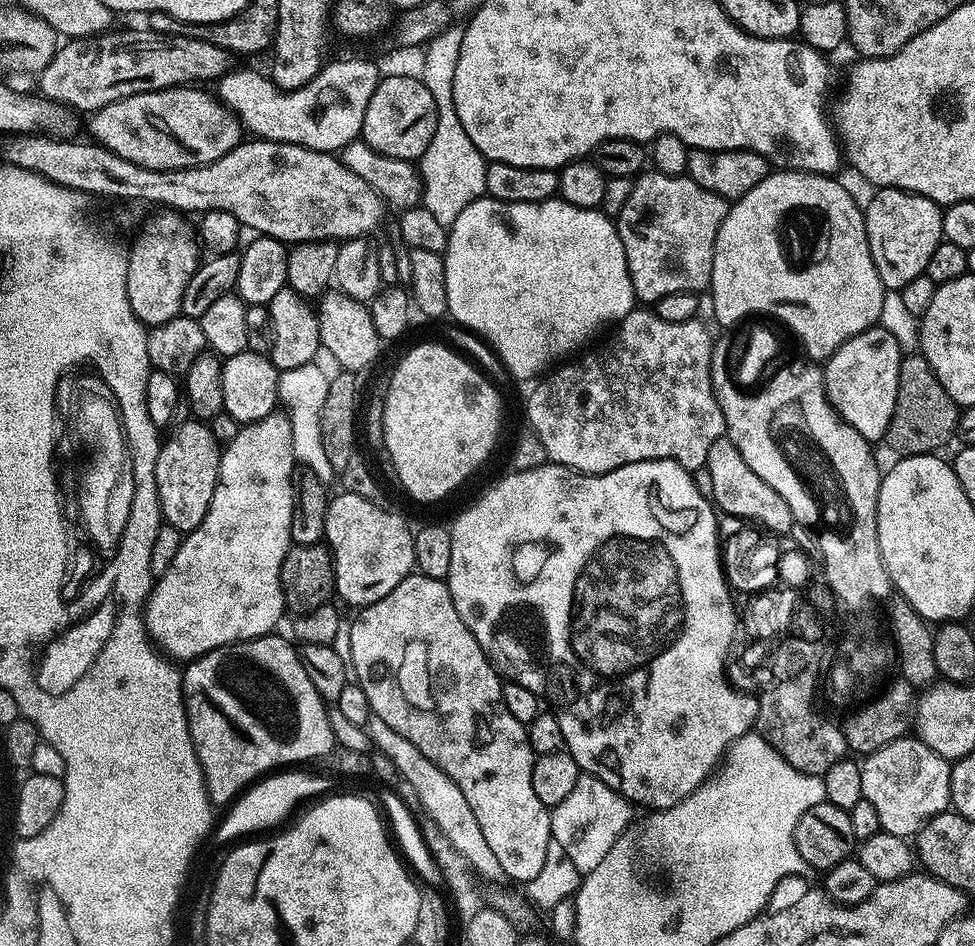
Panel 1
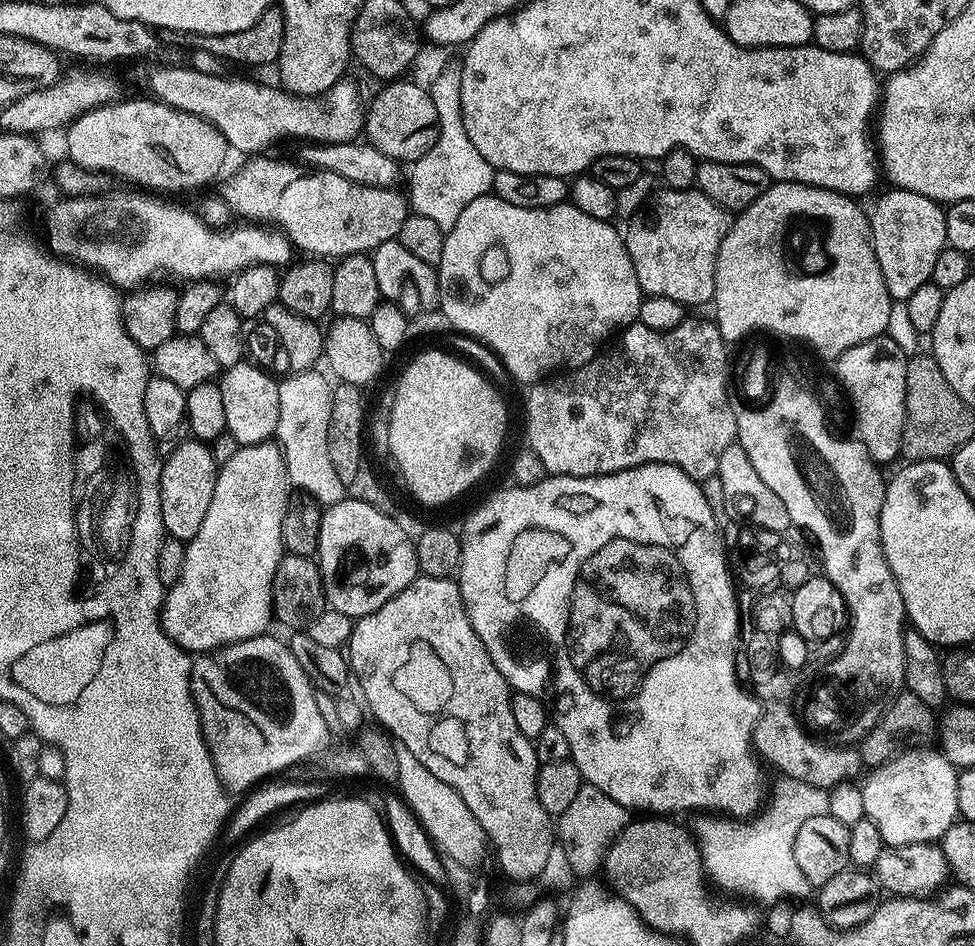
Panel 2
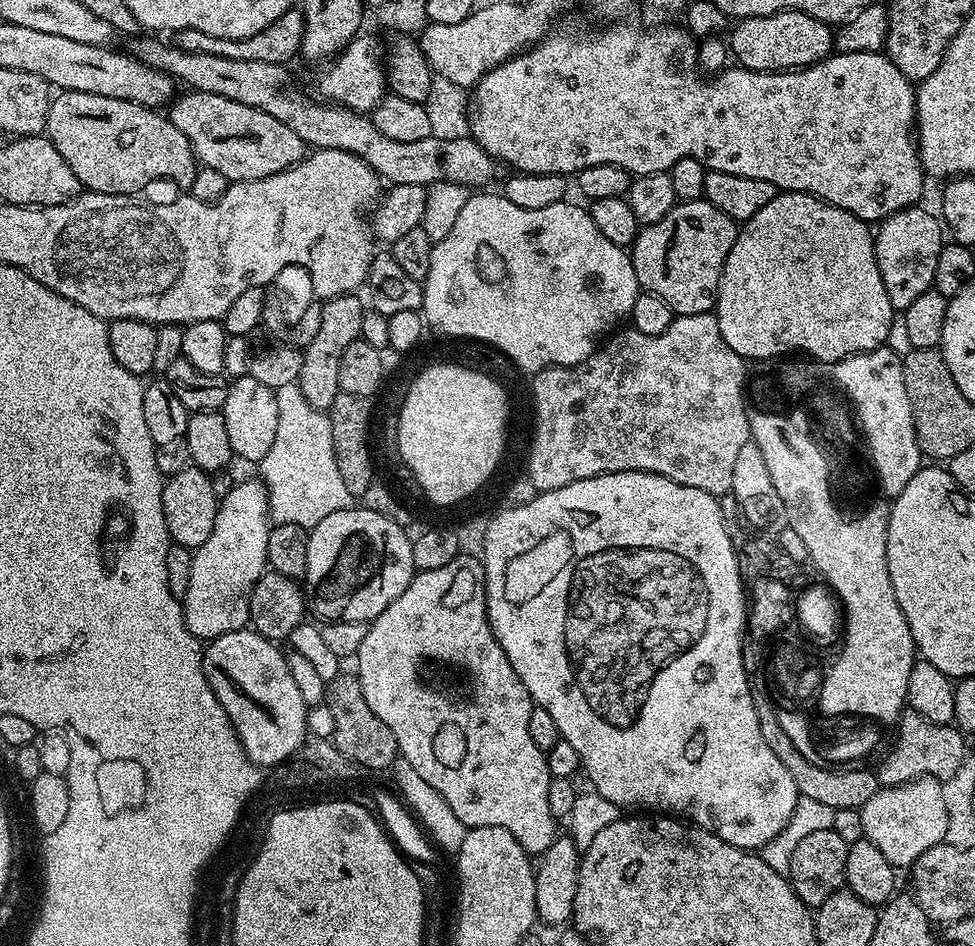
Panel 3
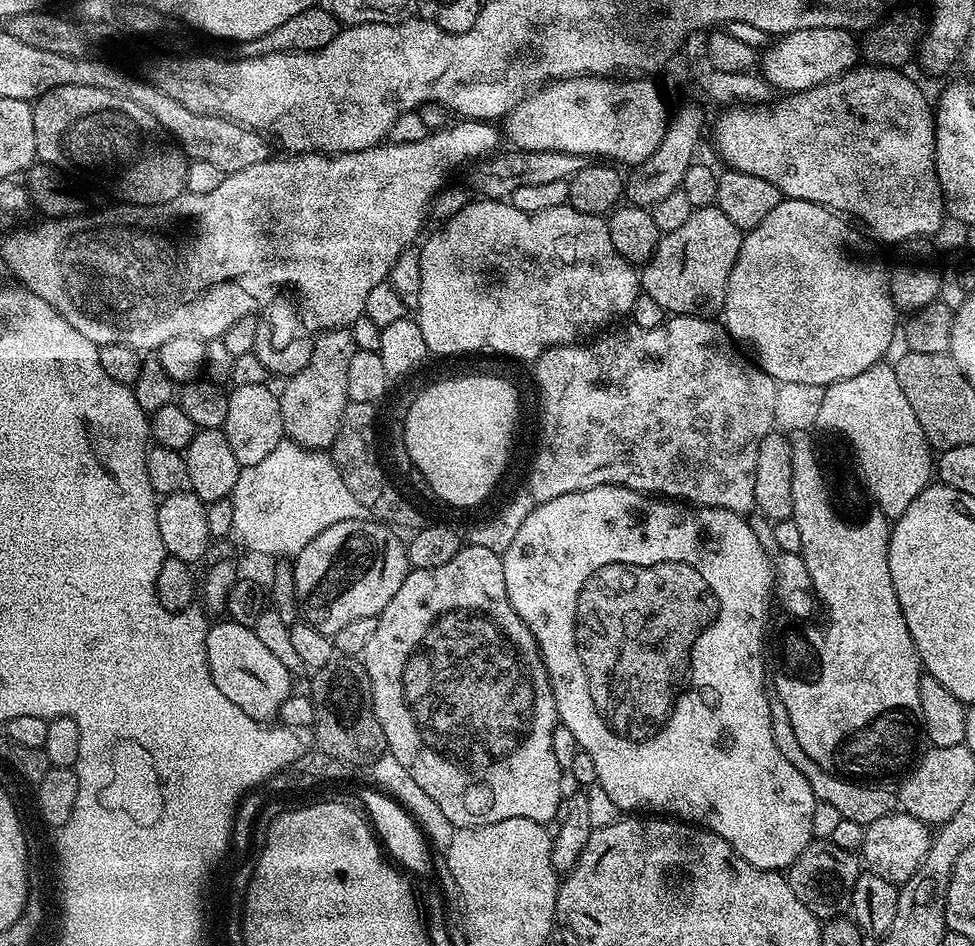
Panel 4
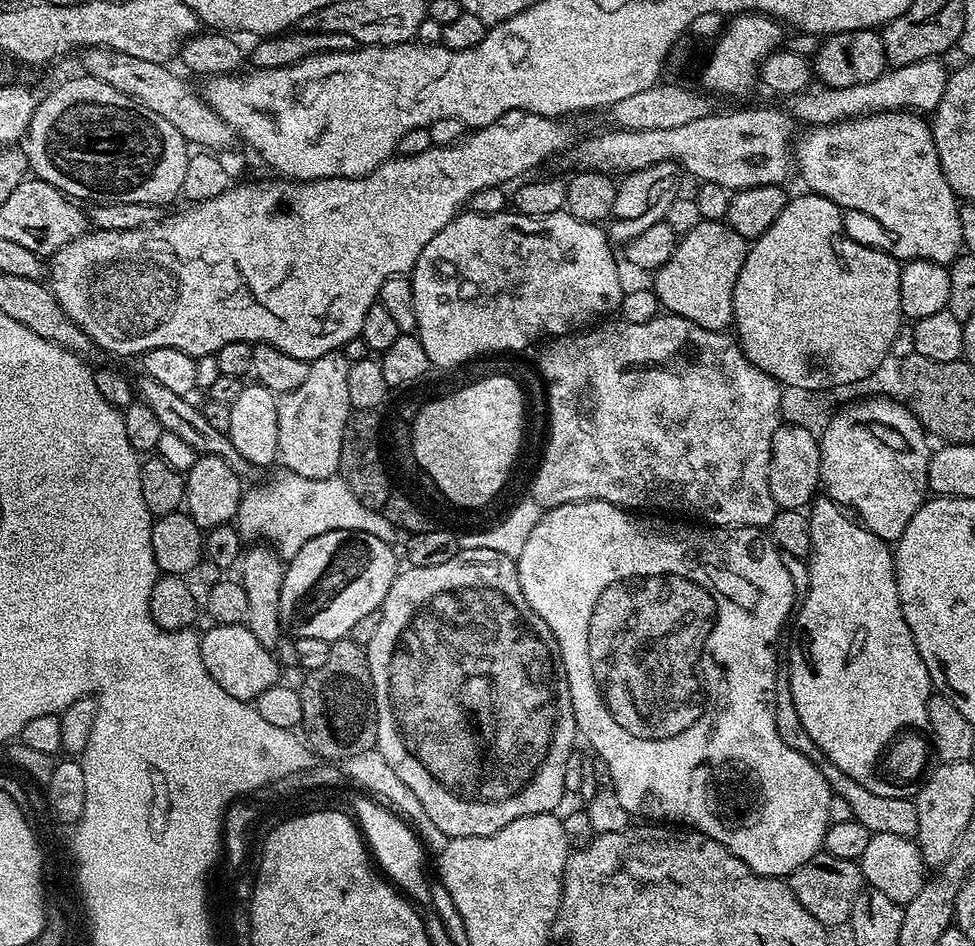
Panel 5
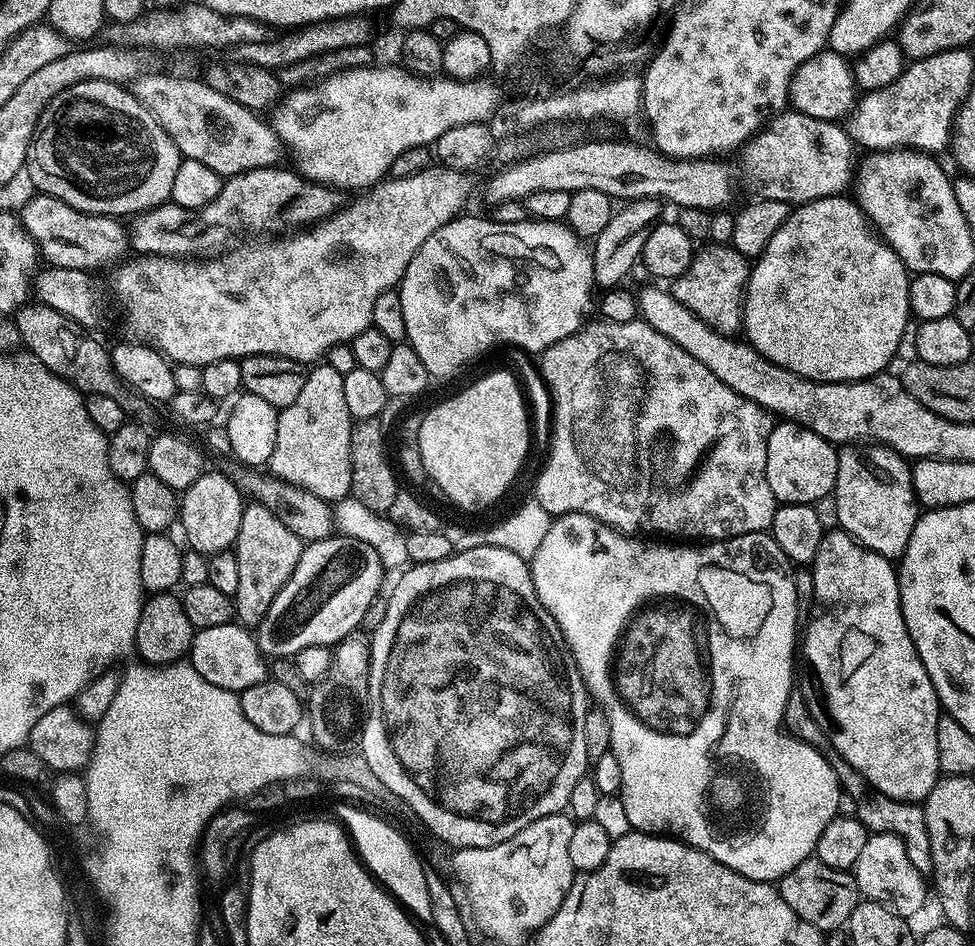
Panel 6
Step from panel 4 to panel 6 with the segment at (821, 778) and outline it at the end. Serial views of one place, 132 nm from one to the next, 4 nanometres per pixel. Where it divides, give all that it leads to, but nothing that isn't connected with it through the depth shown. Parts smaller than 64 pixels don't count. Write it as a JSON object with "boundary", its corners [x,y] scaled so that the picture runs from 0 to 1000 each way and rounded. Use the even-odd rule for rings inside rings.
{"boundary":[[[813,729],[806,738],[802,770],[815,782],[822,782],[831,789],[835,789],[835,793],[839,793],[839,797],[843,797],[843,801],[847,801],[847,805],[859,822],[864,836],[872,839],[872,844],[876,844],[878,849],[877,864],[887,871],[891,881],[917,882],[929,894],[929,903],[933,903],[933,911],[937,911],[937,915],[944,922],[955,923],[954,882],[950,882],[950,865],[948,864],[947,853],[943,849],[934,846],[918,846],[892,832],[884,822],[884,818],[880,818],[880,814],[876,814],[876,810],[872,810],[872,805],[868,805],[868,801],[864,801],[864,797],[859,797],[859,793],[855,793],[855,789],[847,780],[843,767],[839,767],[839,763],[835,763],[835,759],[825,741],[825,736],[819,729]]]}

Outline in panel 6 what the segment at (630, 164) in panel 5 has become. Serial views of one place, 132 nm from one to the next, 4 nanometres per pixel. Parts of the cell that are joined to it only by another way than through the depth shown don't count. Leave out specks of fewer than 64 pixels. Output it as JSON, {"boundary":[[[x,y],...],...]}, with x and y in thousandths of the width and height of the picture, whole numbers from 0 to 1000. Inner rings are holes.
{"boundary":[[[805,116],[793,122],[758,158],[759,190],[768,208],[797,211],[810,218],[859,207],[876,188],[876,153],[861,130]]]}

